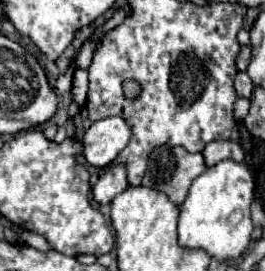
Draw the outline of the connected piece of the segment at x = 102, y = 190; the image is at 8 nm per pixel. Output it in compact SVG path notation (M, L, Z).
M113 165L99 177L99 181L93 187L93 199L97 203L111 203L115 195L125 191L129 187L127 183L127 171L123 165Z

